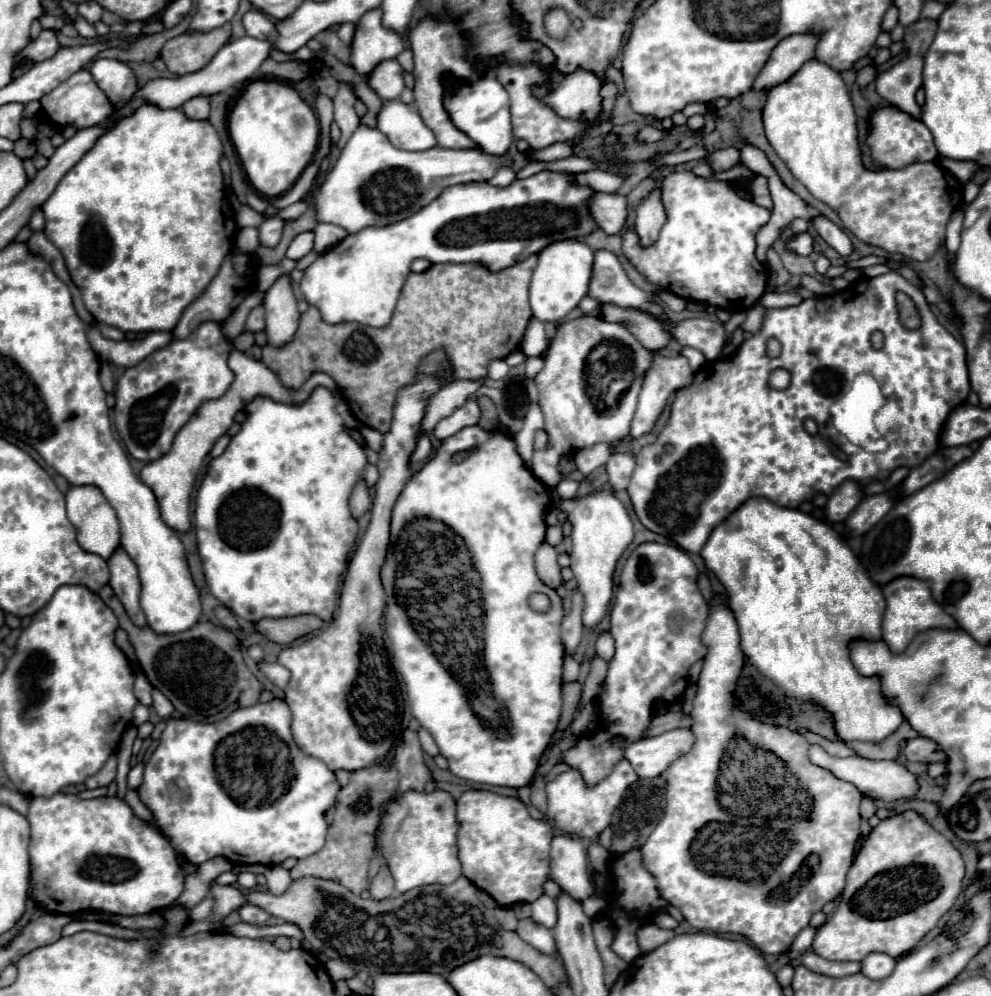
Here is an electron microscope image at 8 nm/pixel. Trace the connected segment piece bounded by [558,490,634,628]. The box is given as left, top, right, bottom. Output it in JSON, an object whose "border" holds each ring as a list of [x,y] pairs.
{"border":[[[598,490],[590,492],[580,498],[562,500],[558,504],[558,510],[566,514],[568,522],[572,524],[572,552],[570,552],[570,568],[574,572],[574,578],[578,582],[578,590],[584,594],[586,608],[582,614],[584,626],[592,628],[596,626],[602,616],[608,610],[608,604],[612,600],[612,588],[614,588],[614,568],[626,546],[634,540],[634,526],[628,516],[628,510],[624,504],[614,496],[612,490]]]}

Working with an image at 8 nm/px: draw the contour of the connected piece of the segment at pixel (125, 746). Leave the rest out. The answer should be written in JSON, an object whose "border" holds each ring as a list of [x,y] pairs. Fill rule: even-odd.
{"border":[[[130,726],[126,730],[126,734],[122,736],[122,742],[118,746],[118,776],[116,776],[116,782],[118,782],[118,790],[116,790],[116,796],[122,798],[126,794],[126,772],[130,770],[130,756],[132,756],[132,742],[136,738],[136,726]]]}

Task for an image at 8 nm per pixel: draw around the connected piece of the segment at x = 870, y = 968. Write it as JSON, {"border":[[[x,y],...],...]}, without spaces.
{"border":[[[874,952],[862,960],[862,974],[870,980],[880,980],[890,976],[894,972],[894,966],[896,966],[894,958],[890,958],[888,954]]]}

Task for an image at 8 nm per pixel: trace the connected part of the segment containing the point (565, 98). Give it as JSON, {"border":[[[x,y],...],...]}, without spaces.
{"border":[[[576,70],[570,76],[552,72],[554,88],[538,88],[536,96],[552,106],[564,118],[588,118],[594,120],[600,112],[600,82],[594,74]]]}

